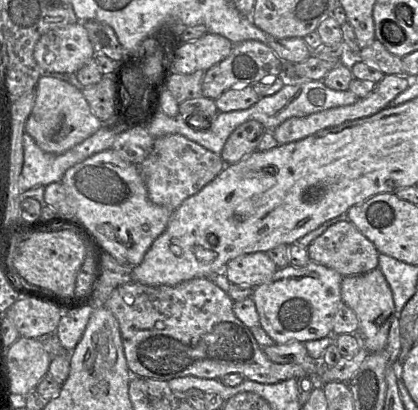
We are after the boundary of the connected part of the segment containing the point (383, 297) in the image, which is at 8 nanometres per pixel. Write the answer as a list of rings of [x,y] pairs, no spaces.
[[[376,268],[365,274],[343,277],[341,297],[343,303],[349,306],[358,318],[357,335],[362,346],[370,353],[381,351],[386,345],[391,324],[396,316],[392,291],[382,271]]]

